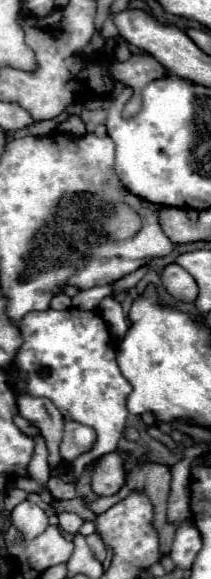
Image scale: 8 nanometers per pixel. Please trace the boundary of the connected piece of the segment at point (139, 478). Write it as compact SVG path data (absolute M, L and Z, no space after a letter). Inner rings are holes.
M152 462L138 464L132 472L128 472L126 484L114 496L88 500L86 508L90 508L94 514L102 514L116 502L124 500L130 492L144 492L154 506L154 528L158 530L158 536L160 536L160 552L168 554L174 540L176 526L178 526L166 520L166 500L170 492L170 478L172 478L170 468L164 464L152 464Z

